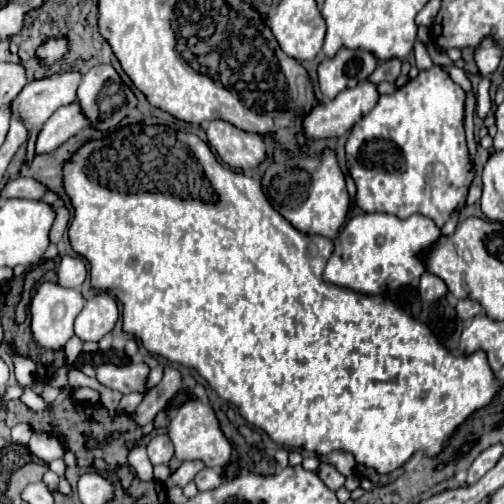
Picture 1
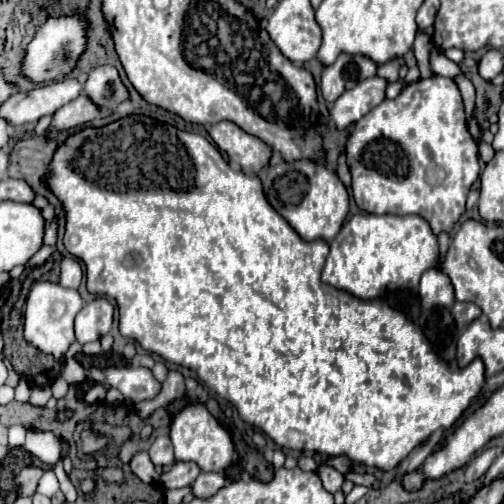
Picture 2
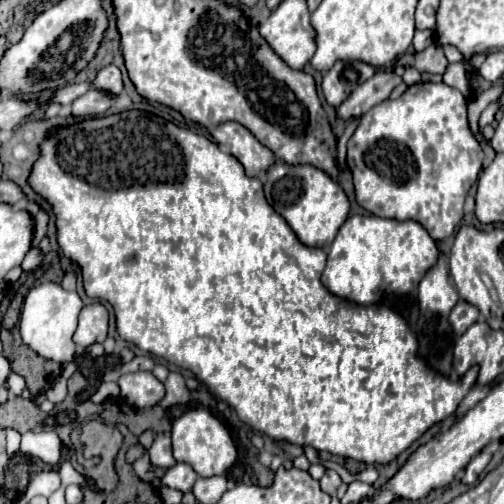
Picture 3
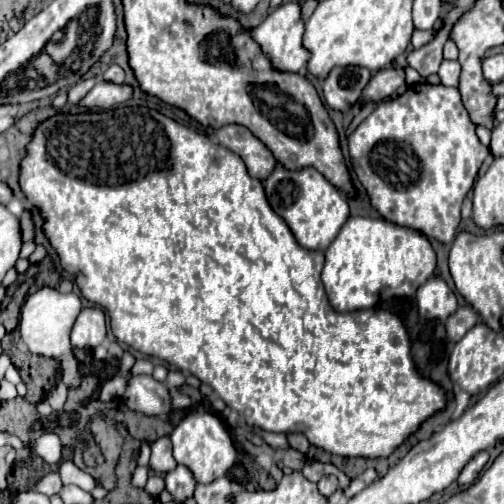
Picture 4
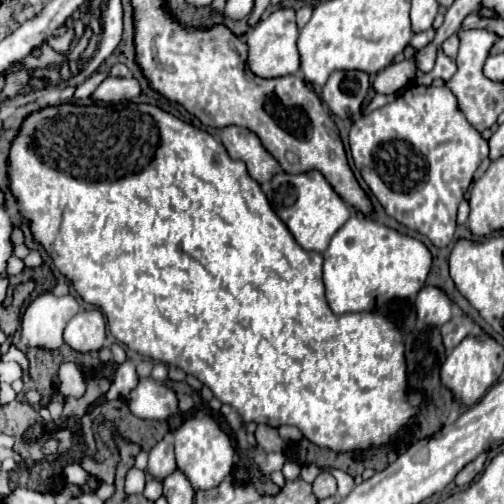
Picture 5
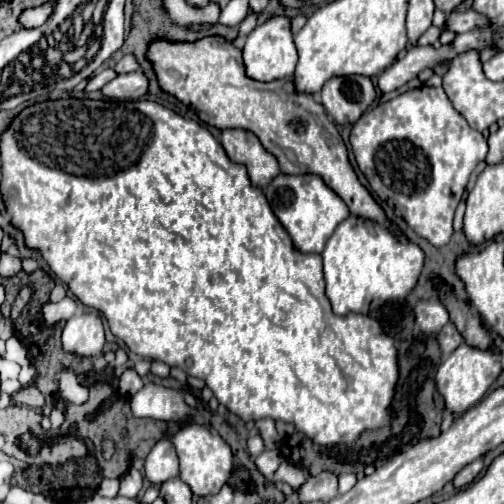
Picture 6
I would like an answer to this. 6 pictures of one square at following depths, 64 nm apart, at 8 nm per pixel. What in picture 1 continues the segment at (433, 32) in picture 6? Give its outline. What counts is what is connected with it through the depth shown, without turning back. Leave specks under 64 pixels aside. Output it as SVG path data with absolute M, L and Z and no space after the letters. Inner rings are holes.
M416 42L414 52L416 52L416 66L418 66L418 69L428 70L432 66L432 60L430 60L430 56L426 52L426 46L422 42Z

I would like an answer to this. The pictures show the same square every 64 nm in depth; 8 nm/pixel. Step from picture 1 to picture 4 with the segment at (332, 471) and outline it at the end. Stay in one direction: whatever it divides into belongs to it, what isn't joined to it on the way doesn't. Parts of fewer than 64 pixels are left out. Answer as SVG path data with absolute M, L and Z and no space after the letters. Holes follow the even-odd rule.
M324 476L320 482L318 482L318 490L322 496L332 496L336 490L338 490L338 478L336 476Z

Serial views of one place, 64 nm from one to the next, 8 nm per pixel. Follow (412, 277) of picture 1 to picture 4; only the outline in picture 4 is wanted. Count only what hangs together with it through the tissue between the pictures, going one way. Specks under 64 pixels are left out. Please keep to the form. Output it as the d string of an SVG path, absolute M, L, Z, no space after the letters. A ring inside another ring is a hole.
M350 216L342 230L338 232L336 240L326 250L326 264L322 270L322 284L326 288L328 300L338 312L348 310L360 310L360 308L372 308L379 306L388 298L400 298L400 296L414 296L418 286L424 284L436 270L436 252L430 244L430 240L416 232L414 228L404 228L380 218L364 218L364 216Z

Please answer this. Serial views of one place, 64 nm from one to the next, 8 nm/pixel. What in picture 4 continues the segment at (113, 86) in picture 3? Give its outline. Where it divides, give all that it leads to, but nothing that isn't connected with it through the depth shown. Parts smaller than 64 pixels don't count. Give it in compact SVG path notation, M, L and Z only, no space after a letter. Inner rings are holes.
M112 64L112 66L102 74L102 80L114 82L114 84L122 84L122 82L124 82L124 70L122 70L118 64Z

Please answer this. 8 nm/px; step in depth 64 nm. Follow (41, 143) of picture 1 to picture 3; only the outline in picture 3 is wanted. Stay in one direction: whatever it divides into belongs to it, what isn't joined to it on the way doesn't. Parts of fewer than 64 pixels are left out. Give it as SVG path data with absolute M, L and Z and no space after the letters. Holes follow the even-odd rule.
M90 88L84 96L76 98L72 102L72 116L74 118L96 118L100 116L106 108L110 108L114 104L114 98L110 94L98 92L94 88Z

